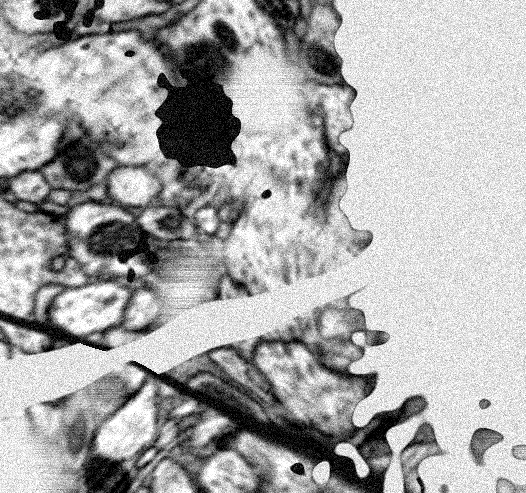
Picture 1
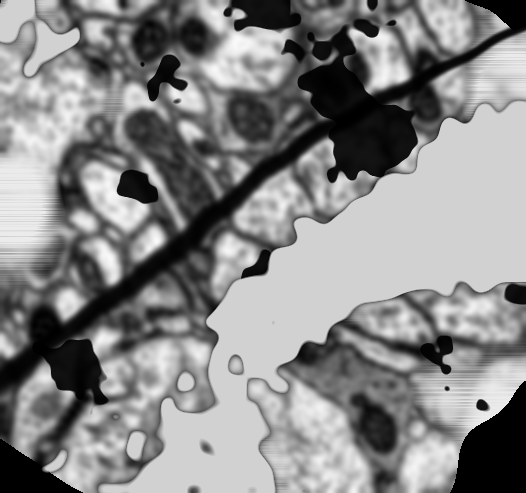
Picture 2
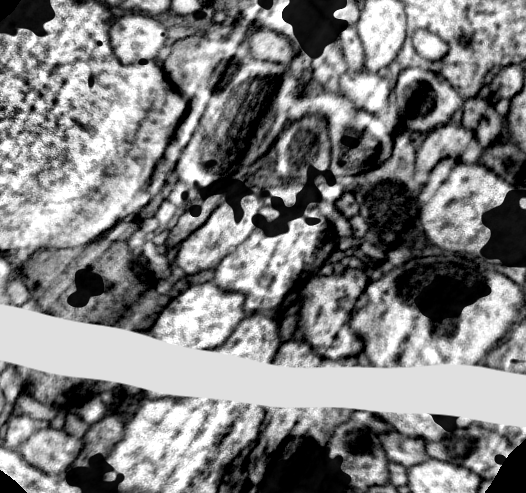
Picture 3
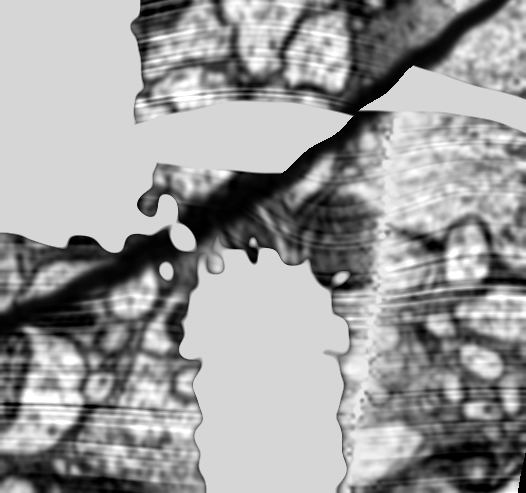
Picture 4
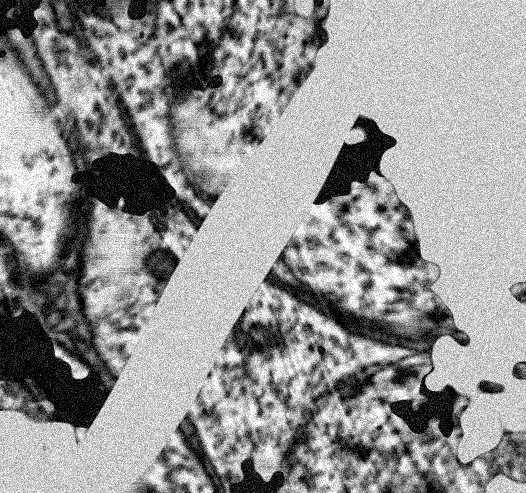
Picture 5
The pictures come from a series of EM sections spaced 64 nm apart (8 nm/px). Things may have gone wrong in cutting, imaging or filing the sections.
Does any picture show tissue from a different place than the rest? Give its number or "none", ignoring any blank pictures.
5

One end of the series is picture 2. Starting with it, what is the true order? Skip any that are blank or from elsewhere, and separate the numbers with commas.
2, 1, 4, 3

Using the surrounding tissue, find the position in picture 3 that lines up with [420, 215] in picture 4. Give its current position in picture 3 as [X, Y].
[162, 92]

